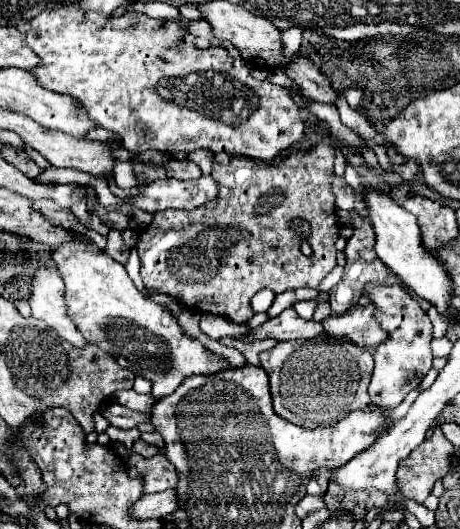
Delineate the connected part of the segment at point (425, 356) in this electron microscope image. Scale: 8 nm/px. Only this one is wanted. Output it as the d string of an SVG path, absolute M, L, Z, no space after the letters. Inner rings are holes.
M367 286L365 294L375 304L375 318L389 332L389 338L377 346L375 372L369 384L371 402L379 408L391 410L403 402L411 388L415 388L431 368L431 320L421 310L419 302L409 296L403 286Z

